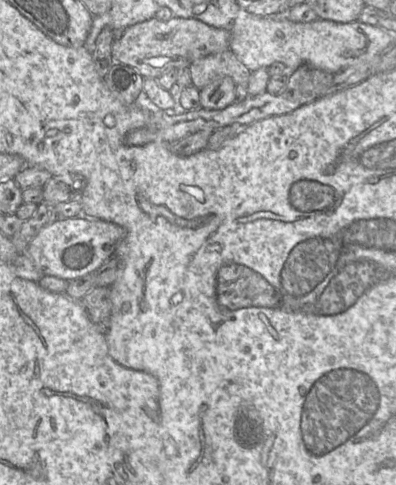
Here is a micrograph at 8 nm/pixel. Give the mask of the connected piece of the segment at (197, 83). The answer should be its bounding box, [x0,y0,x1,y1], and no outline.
[190,50,251,90]

